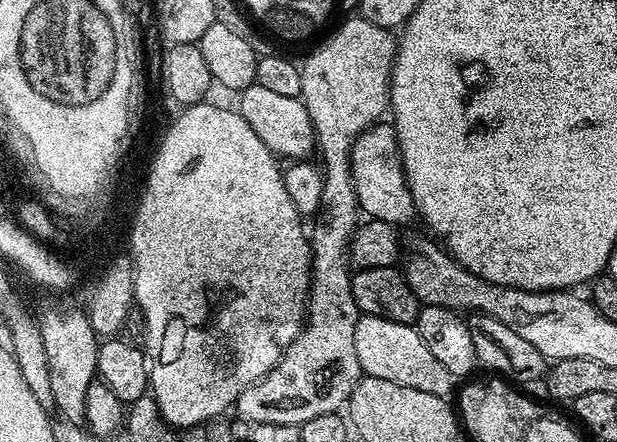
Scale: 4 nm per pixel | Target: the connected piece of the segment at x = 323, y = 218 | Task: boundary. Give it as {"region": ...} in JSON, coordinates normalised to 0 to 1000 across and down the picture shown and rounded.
{"region":[[[571,36],[566,48],[554,50],[486,147],[489,206],[485,222],[491,229],[506,271],[511,335],[515,339],[515,351],[519,346],[520,360],[517,357],[517,362],[522,367],[525,394],[522,450],[515,489],[511,493],[511,498],[514,495],[512,520],[504,520],[502,527],[506,631],[499,638],[496,733],[476,767],[476,776],[470,776],[470,785],[460,796],[454,819],[421,862],[413,862],[410,871],[392,885],[392,894],[386,894],[379,934],[384,934],[392,950],[402,952],[404,964],[418,957],[486,964],[489,957],[496,957],[496,948],[511,948],[515,939],[556,928],[587,851],[580,801],[574,785],[574,740],[587,710],[583,697],[574,686],[572,611],[567,606],[566,584],[571,536],[579,523],[587,484],[574,432],[567,351],[579,305],[603,290],[621,267],[616,265],[621,256],[624,262],[630,253],[635,147],[642,140],[645,93],[637,68],[613,61],[595,48],[592,38]]]}

